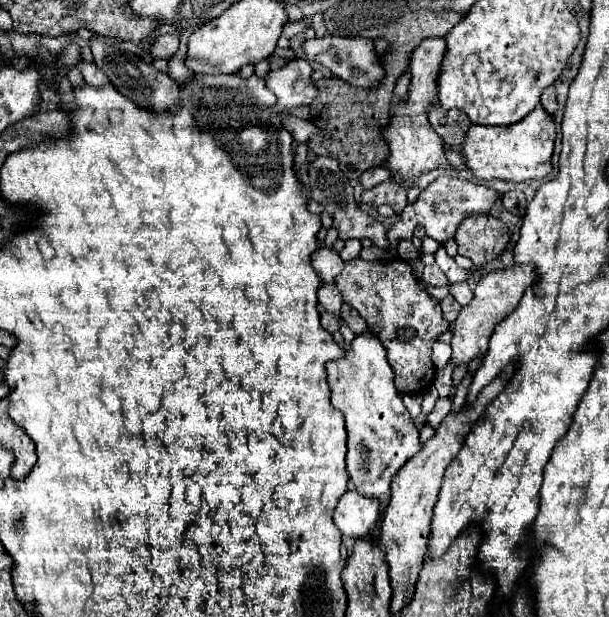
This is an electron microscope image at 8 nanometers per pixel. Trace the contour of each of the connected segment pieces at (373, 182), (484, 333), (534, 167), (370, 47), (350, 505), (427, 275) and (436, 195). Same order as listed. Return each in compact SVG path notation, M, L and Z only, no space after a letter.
M377 166L377 168L371 168L367 170L363 176L361 176L361 184L363 188L375 188L377 184L385 182L391 178L391 172L387 166Z
M513 264L509 268L501 268L497 272L487 272L479 284L475 286L475 296L473 300L459 312L455 324L453 324L453 338L451 338L451 346L453 346L453 362L459 364L467 364L471 362L477 354L485 352L489 346L489 338L495 330L495 326L515 310L517 302L521 300L523 292L533 286L537 280L537 272L533 268L533 264Z
M539 104L525 120L509 126L471 126L463 142L463 156L469 170L483 180L539 180L551 172L551 154L553 154L555 122L553 116Z
M327 34L323 38L317 38L317 40L307 40L303 44L303 50L307 52L307 58L313 60L313 62L319 62L323 64L327 70L331 70L335 76L339 76L341 80L353 84L353 86L361 86L361 88L375 88L383 76L385 76L385 70L377 58L377 52L375 52L375 44L373 40L367 40L367 38L361 38L361 36L333 36L333 34Z
M349 490L337 502L333 520L343 536L363 538L379 520L379 502L361 496L357 490Z
M437 264L425 266L421 280L423 280L425 284L429 284L429 286L447 286L447 284L449 284L447 276L441 272L441 268L437 268Z
M439 176L433 184L429 184L419 194L419 198L413 204L405 206L405 210L399 214L399 220L387 230L389 252L391 252L389 256L397 254L397 246L401 240L413 238L415 226L425 226L427 236L435 238L437 242L447 242L449 238L455 236L455 230L465 216L469 216L471 212L489 212L499 196L501 196L499 192L495 192L493 188L487 188L483 184L473 184L469 180L461 180L455 176Z

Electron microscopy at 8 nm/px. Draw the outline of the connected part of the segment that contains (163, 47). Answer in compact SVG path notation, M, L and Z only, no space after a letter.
M163 34L157 38L157 42L151 46L151 56L153 58L171 58L177 52L179 40L175 34Z

